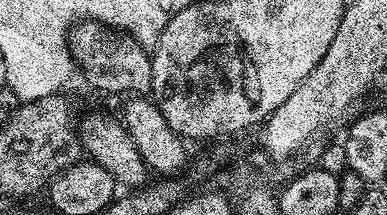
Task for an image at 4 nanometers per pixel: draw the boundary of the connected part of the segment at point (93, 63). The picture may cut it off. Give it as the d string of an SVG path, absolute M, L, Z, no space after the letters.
M80 21L69 30L68 49L71 51L73 62L79 70L81 67L90 86L106 93L124 93L123 95L146 95L151 92L153 81L151 54L128 33L113 31L98 21Z

